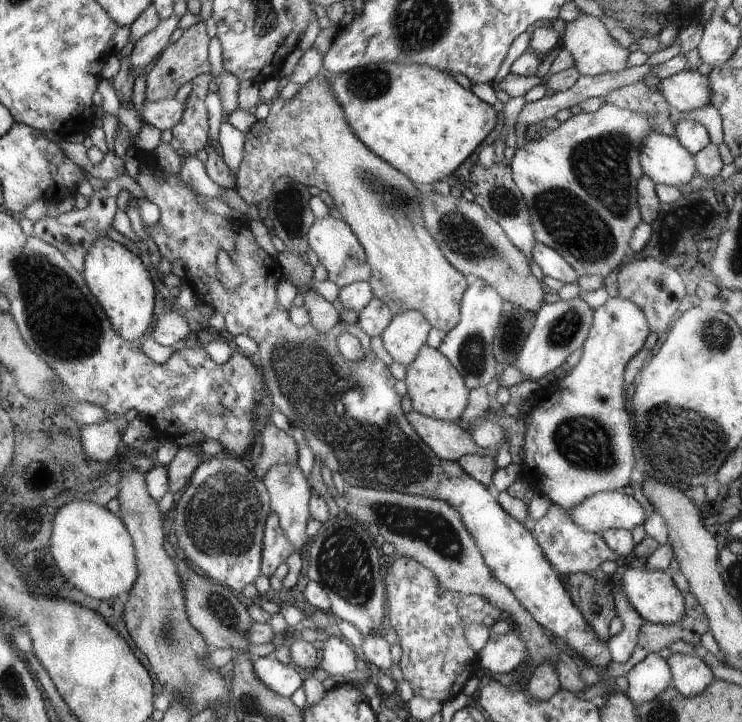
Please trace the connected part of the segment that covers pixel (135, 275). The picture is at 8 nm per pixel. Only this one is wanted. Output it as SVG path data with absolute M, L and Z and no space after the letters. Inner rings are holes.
M106 236L92 246L83 264L82 274L95 300L107 314L112 329L126 341L144 339L144 334L150 330L154 320L156 290L152 276L144 268L141 258Z

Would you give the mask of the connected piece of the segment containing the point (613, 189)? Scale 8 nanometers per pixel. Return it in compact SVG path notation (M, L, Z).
M603 103L602 107L593 114L586 114L580 112L579 114L570 116L564 124L560 124L556 130L543 130L537 132L537 134L526 139L526 144L522 148L517 148L512 162L508 162L512 173L514 174L515 184L518 186L520 193L526 198L528 213L531 221L531 228L533 229L533 236L537 242L547 245L552 248L557 254L560 254L568 265L579 275L595 275L602 280L608 277L608 272L618 269L618 266L622 265L624 256L628 254L631 256L630 248L628 248L628 242L632 238L632 232L634 228L640 224L640 212L639 204L636 204L636 184L638 180L641 180L646 174L641 167L641 153L643 147L647 142L647 137L651 133L658 133L657 128L651 125L648 117L645 117L643 113L632 111L631 109L622 109L616 107L611 103Z

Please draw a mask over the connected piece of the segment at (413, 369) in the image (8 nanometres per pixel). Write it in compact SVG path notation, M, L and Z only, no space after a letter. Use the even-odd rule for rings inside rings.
M424 344L415 363L407 367L405 382L412 408L423 416L454 423L464 416L469 406L471 390L467 388L464 376L439 349L431 348L428 344Z

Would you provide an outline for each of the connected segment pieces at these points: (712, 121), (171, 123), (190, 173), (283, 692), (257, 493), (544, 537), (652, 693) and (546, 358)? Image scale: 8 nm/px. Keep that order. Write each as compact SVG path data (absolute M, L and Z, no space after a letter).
M711 104L688 111L673 112L670 121L674 125L681 121L693 121L702 124L706 128L712 143L718 147L724 143L723 121L718 110Z
M174 96L157 102L144 102L142 119L163 133L178 124L183 118L184 112L185 104L178 102Z
M184 152L183 155L184 160L178 174L179 178L190 189L202 196L208 196L210 199L222 199L224 190L207 176L205 164L195 156L189 155L188 152Z
M273 655L254 660L253 666L262 683L282 697L292 697L303 686L302 676L294 664L282 664Z
M236 457L204 460L196 468L195 475L178 497L170 516L169 531L180 556L187 559L196 573L213 582L225 585L233 592L243 592L248 584L254 584L260 576L260 562L263 562L264 520L270 515L269 491L262 480L250 472Z
M556 504L550 506L546 516L531 522L531 526L544 557L552 568L556 568L556 572L564 576L573 573L599 574L603 562L616 561L620 556L606 545L598 532L583 530L573 522L568 511Z
M649 653L625 677L629 685L625 696L636 706L657 699L673 683L667 660L658 653Z
M580 297L573 300L558 300L554 304L543 304L536 314L536 324L520 354L517 355L514 363L524 374L529 376L529 381L536 381L546 374L556 370L566 362L566 358L578 350L584 343L588 330L592 326L592 308L581 300Z

